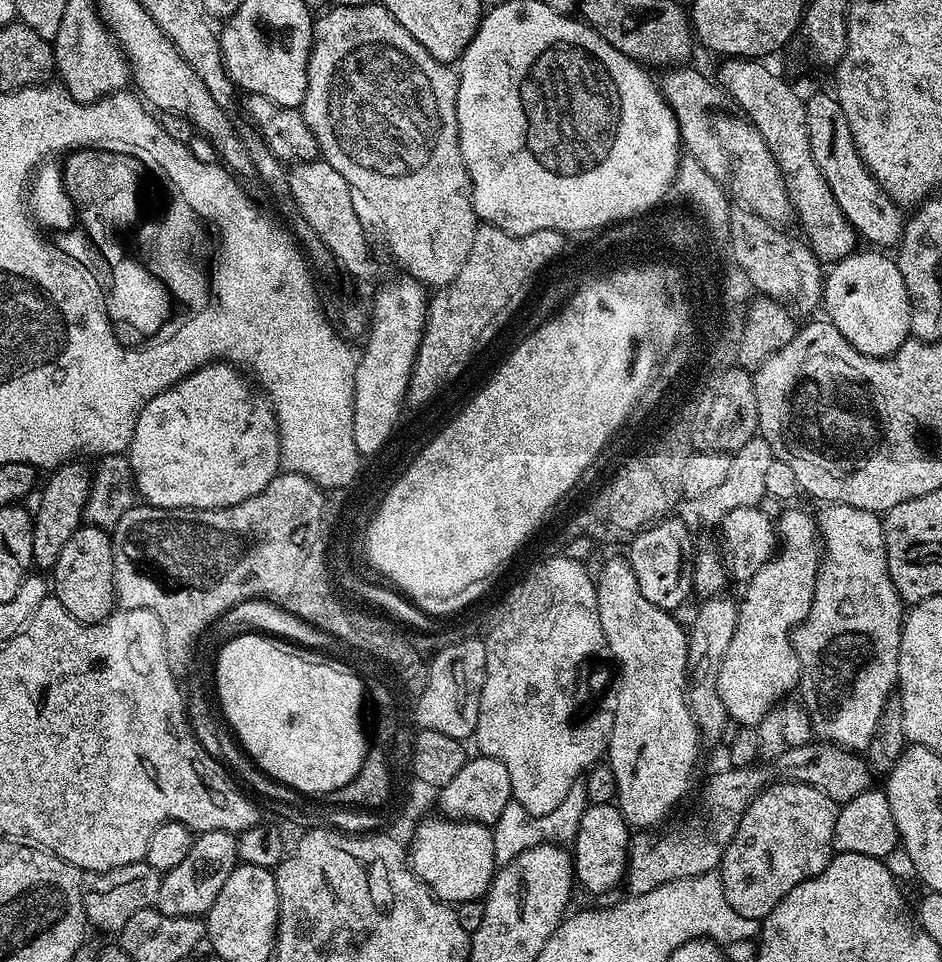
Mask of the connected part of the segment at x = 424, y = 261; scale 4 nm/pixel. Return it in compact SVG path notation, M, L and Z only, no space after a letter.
M366 2L362 6L346 6L341 3L337 8L330 8L321 11L314 20L312 53L308 59L308 85L306 86L306 98L302 105L304 121L314 134L319 155L327 164L334 166L334 170L338 170L338 174L342 174L342 178L346 178L353 193L361 201L364 199L372 207L373 214L380 219L380 224L384 227L389 242L396 244L393 246L392 252L396 255L397 262L404 267L401 269L429 289L439 290L450 282L454 282L458 270L462 270L462 262L466 262L466 258L470 254L470 246L474 246L474 234L478 227L478 217L472 205L470 174L466 170L466 162L462 158L462 146L458 138L457 73L453 69L451 72L448 69L451 67L445 61L433 58L413 38L410 30L406 30L406 26L402 26L396 21L394 14L390 14L390 10L385 8L383 3Z

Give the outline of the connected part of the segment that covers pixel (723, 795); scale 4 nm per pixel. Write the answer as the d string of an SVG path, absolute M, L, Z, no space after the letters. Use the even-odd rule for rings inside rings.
M813 742L807 744L806 746L794 746L793 748L785 747L783 751L781 751L780 756L778 758L774 758L773 760L759 763L757 766L753 766L750 768L734 768L731 766L725 767L725 772L716 772L712 777L708 780L708 785L704 788L704 805L701 806L700 809L697 810L696 813L693 814L692 817L689 818L688 821L685 822L681 828L676 828L673 832L668 832L665 836L655 836L657 833L652 830L640 830L635 833L631 837L630 840L630 849L628 851L628 870L624 874L624 878L622 881L623 887L628 887L627 891L631 893L631 895L640 895L646 894L647 891L654 890L655 887L660 887L664 883L672 883L676 879L688 879L691 876L698 875L706 875L708 873L715 873L720 866L720 860L724 857L724 850L727 848L728 843L732 841L732 836L738 830L738 826L742 822L742 818L746 814L746 810L750 806L750 802L754 802L754 798L758 795L759 792L763 792L765 788L770 784L775 784L777 782L795 782L798 784L809 784L810 786L814 786L818 790L822 790L826 795L829 796L830 799L836 801L837 805L842 805L847 802L850 798L854 798L858 794L862 794L868 788L873 787L874 784L874 773L865 757L863 755L857 754L855 752L849 752L847 748L839 748L837 744L829 744L827 742Z

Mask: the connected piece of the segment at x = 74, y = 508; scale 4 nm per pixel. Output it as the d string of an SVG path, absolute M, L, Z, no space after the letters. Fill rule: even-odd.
M65 462L51 473L44 484L44 493L40 496L40 505L34 508L32 518L32 563L37 569L50 570L62 554L62 546L70 542L70 534L82 527L85 519L84 503L88 501L92 478L90 468L76 462Z

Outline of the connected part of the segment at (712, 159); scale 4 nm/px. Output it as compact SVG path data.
M688 66L669 67L672 69L658 80L658 87L661 94L664 95L664 101L668 103L676 119L683 151L696 158L711 178L716 180L717 185L727 189L736 204L740 203L737 205L741 209L752 212L773 226L786 225L784 223L788 219L790 221L793 219L794 209L788 197L780 167L770 146L766 146L762 134L758 134L758 130L743 115L737 114L735 111L733 111L734 113L728 112L727 106L724 105L725 89L715 79L707 80L698 69L684 67Z

